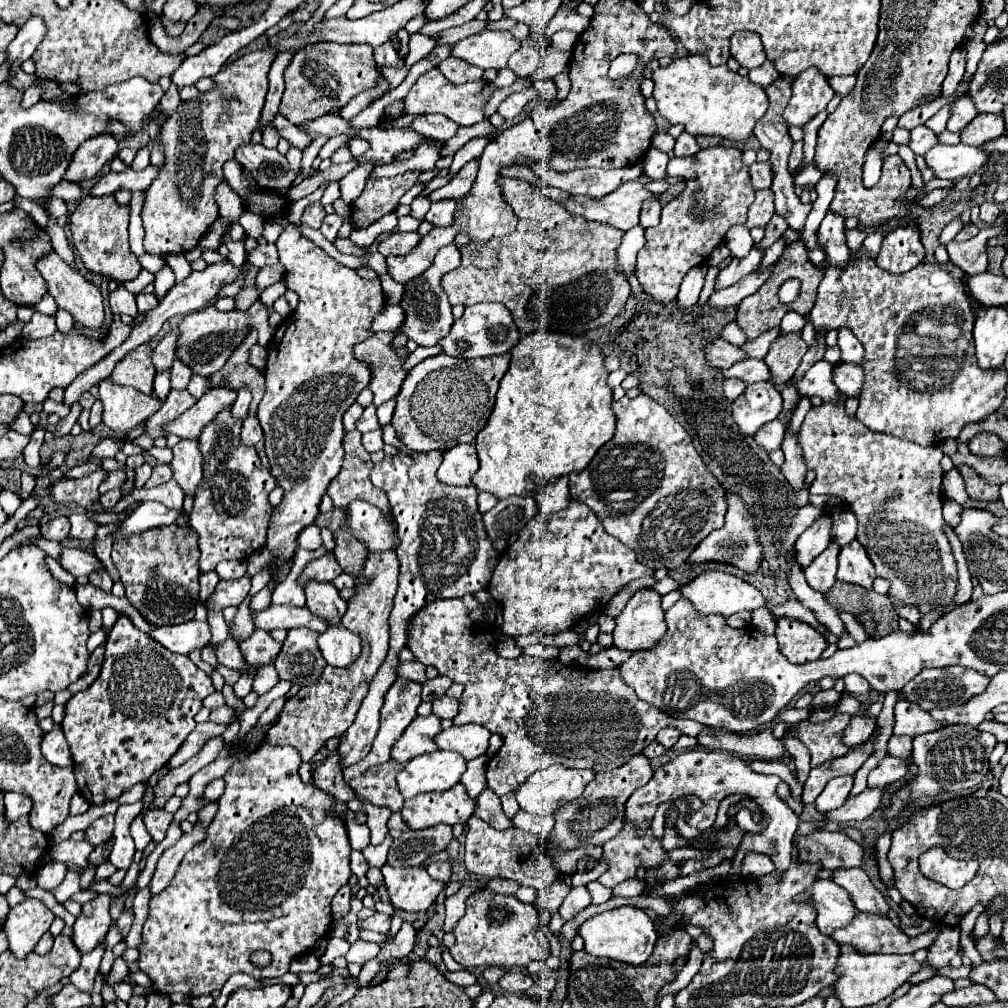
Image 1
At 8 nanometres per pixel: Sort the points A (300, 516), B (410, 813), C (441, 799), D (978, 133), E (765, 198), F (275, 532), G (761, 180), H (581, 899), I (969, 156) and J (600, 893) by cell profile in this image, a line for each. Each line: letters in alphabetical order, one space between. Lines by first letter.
A F
B C
D
E
G
H
I
J

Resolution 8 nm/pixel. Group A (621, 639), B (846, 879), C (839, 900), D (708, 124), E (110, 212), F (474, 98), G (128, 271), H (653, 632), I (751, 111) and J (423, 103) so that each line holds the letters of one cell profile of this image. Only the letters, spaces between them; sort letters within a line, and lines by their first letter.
A H
B
C
D I
E G
F J

